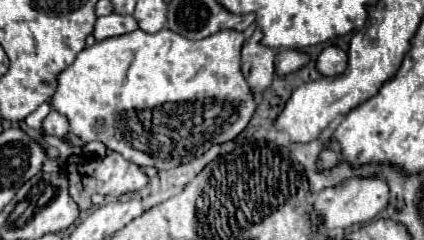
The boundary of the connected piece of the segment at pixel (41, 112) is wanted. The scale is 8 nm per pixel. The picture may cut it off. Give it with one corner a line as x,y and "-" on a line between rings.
45,102
45,104
41,104
35,112
31,112
27,118
25,118
25,124
29,126
29,128
35,128
35,130
39,130
41,128
41,122
43,122
43,118
47,116
51,112
51,106

